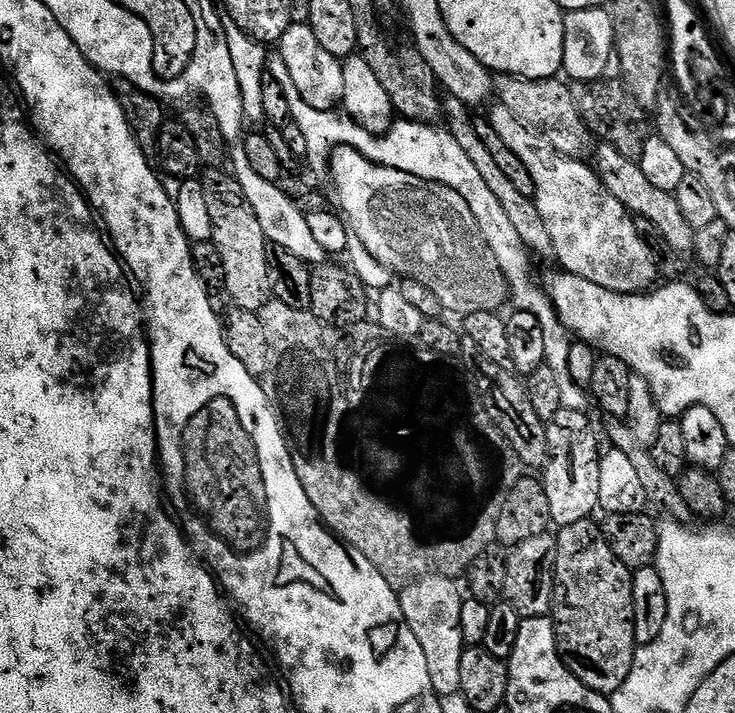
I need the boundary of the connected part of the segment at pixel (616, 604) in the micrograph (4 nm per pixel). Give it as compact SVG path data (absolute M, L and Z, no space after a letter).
M591 519L574 522L555 533L555 589L550 615L552 623L557 626L556 651L560 653L564 665L572 672L580 672L580 681L586 687L594 684L594 692L611 694L618 691L622 682L626 682L632 669L632 659L636 657L636 590L632 580L633 569L627 568L616 557L614 550L610 550L601 525L592 523Z

